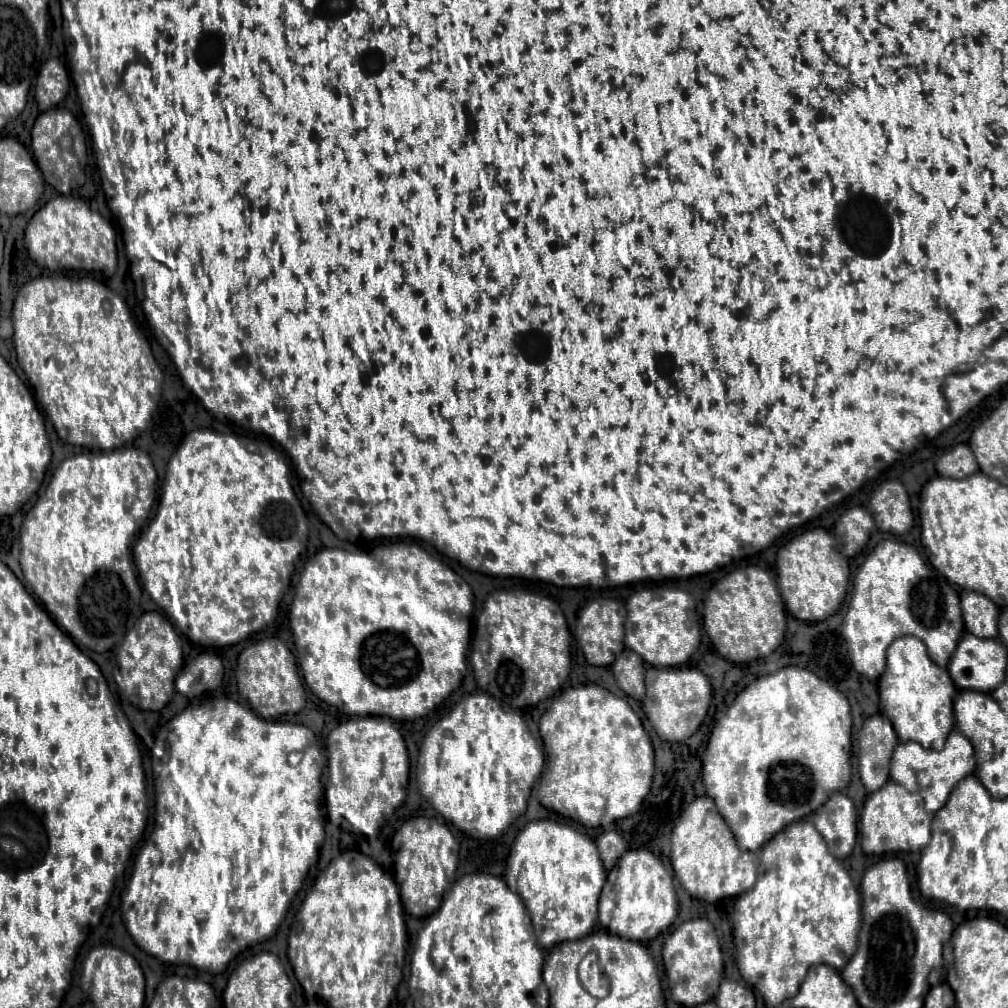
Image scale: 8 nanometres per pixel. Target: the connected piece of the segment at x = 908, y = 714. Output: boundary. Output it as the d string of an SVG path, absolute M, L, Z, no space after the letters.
M902 636L888 648L886 672L878 682L880 712L892 722L900 742L918 742L924 748L944 746L954 728L952 702L956 686L946 668L940 668L928 658L926 646L914 636Z

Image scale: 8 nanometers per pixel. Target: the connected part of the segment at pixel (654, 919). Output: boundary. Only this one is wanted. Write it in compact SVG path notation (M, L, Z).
M646 848L628 850L618 864L608 872L598 902L600 924L622 938L648 942L666 930L678 916L678 900L672 884L672 874L664 868L662 860Z

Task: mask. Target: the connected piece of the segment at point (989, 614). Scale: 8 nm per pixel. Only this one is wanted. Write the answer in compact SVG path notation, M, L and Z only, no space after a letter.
M964 592L960 600L966 630L978 638L996 638L998 606L990 598L984 598L984 594L976 592Z

